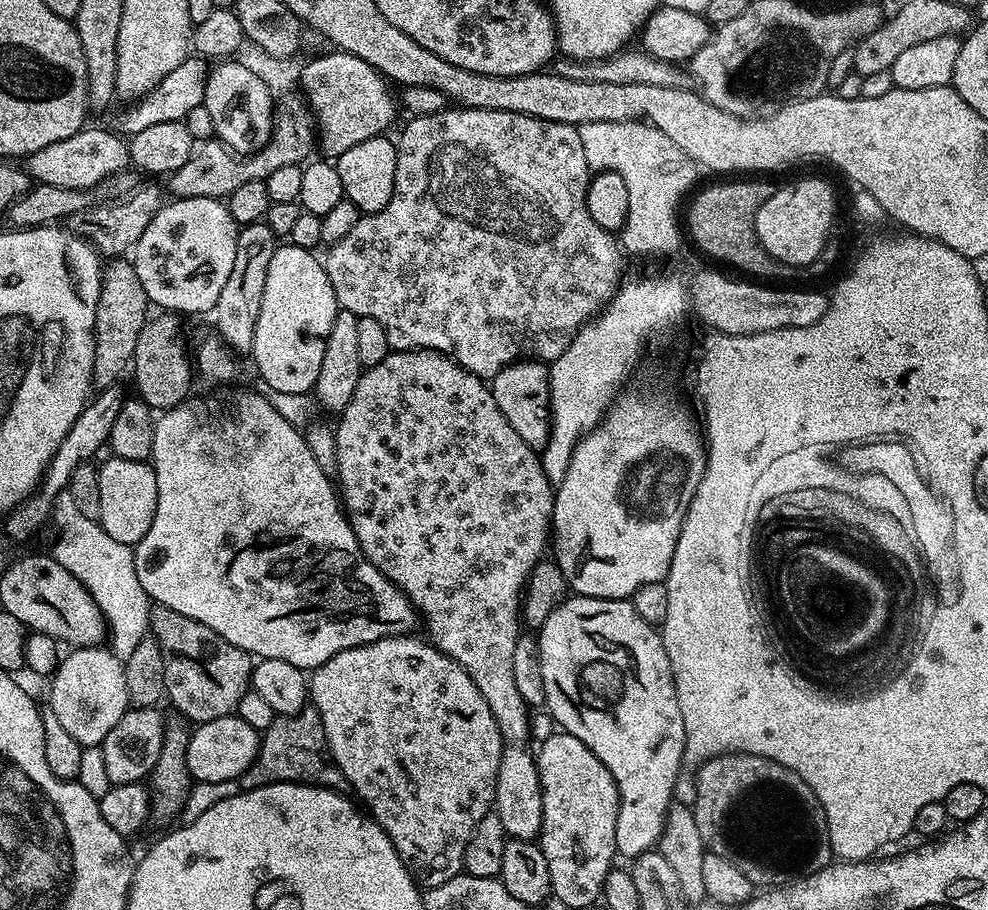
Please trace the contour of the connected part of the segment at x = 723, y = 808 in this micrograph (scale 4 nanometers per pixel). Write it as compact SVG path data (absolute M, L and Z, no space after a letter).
M723 752L721 756L711 756L709 760L705 760L703 764L695 769L695 772L696 803L691 805L690 809L697 820L698 831L705 849L708 852L718 854L718 858L726 858L726 862L734 862L734 866L738 866L738 870L742 870L742 874L746 874L746 878L750 878L752 885L779 886L791 884L794 880L805 880L810 874L814 874L818 870L825 868L828 864L833 863L834 857L832 855L832 847L830 846L830 834L828 833L826 814L822 810L822 806L818 802L814 790L810 790L808 783L794 770L790 770L770 758L762 758L761 756L746 754L745 752Z

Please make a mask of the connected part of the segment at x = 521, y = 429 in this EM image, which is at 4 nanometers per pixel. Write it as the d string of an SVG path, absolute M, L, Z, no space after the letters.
M522 358L512 361L491 377L492 397L518 436L537 452L548 445L551 432L551 400L549 398L549 370L545 361Z

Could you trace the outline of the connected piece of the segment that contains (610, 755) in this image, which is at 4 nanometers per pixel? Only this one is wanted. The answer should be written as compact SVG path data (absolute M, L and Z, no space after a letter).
M572 594L557 606L554 614L550 614L550 618L546 618L544 625L538 629L538 639L540 642L542 678L546 682L546 712L549 712L560 723L557 725L563 731L569 732L574 738L578 738L578 742L586 742L586 746L590 746L594 758L598 758L598 762L602 762L602 766L606 766L606 770L610 770L610 774L620 791L620 809L618 810L618 822L616 823L617 853L621 857L635 858L641 852L655 849L664 832L668 811L674 804L676 781L681 779L682 776L680 768L682 769L684 764L684 742L686 736L686 730L682 726L682 710L678 710L678 694L674 686L674 678L670 670L670 658L666 654L663 635L653 625L642 622L641 616L638 615L638 610L634 610L631 599L603 600L593 596Z

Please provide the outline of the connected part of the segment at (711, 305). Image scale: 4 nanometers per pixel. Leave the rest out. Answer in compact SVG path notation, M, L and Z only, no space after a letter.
M700 272L696 281L690 284L691 311L706 324L713 333L722 336L741 336L742 334L762 334L766 330L782 330L798 326L814 326L828 309L829 297L820 292L811 292L808 288L784 288L788 286L769 286L764 282L753 282L748 278L731 280L720 272Z

